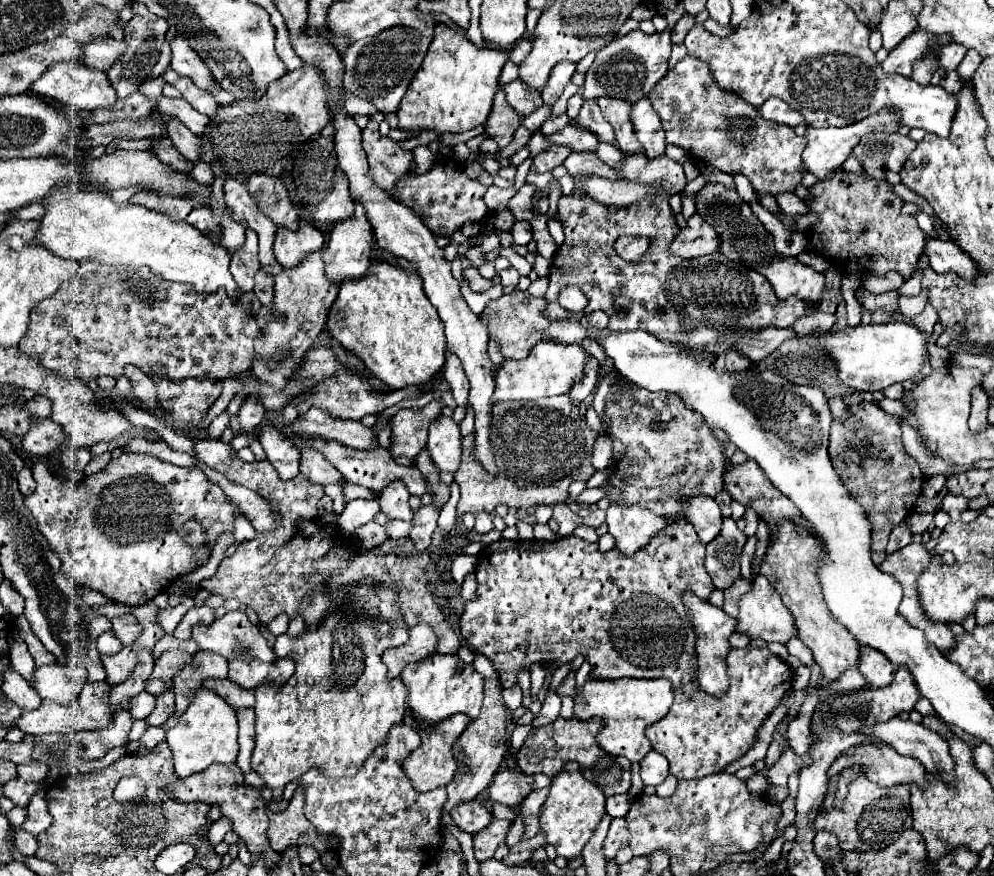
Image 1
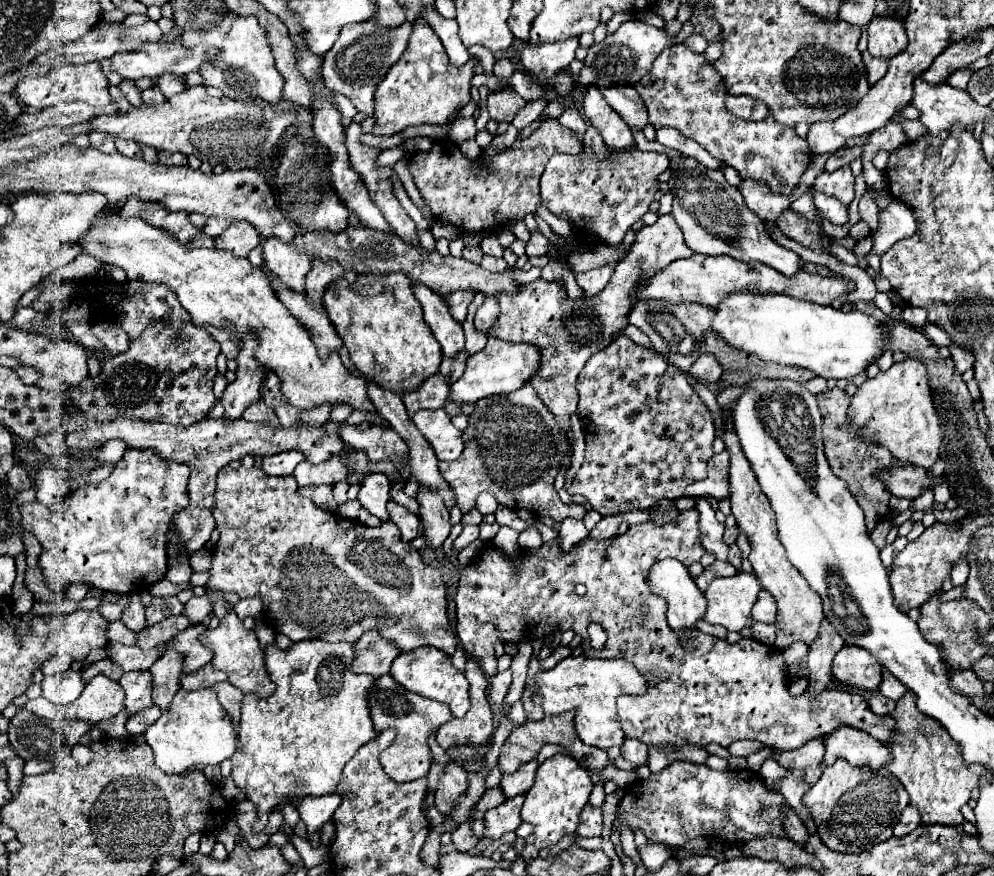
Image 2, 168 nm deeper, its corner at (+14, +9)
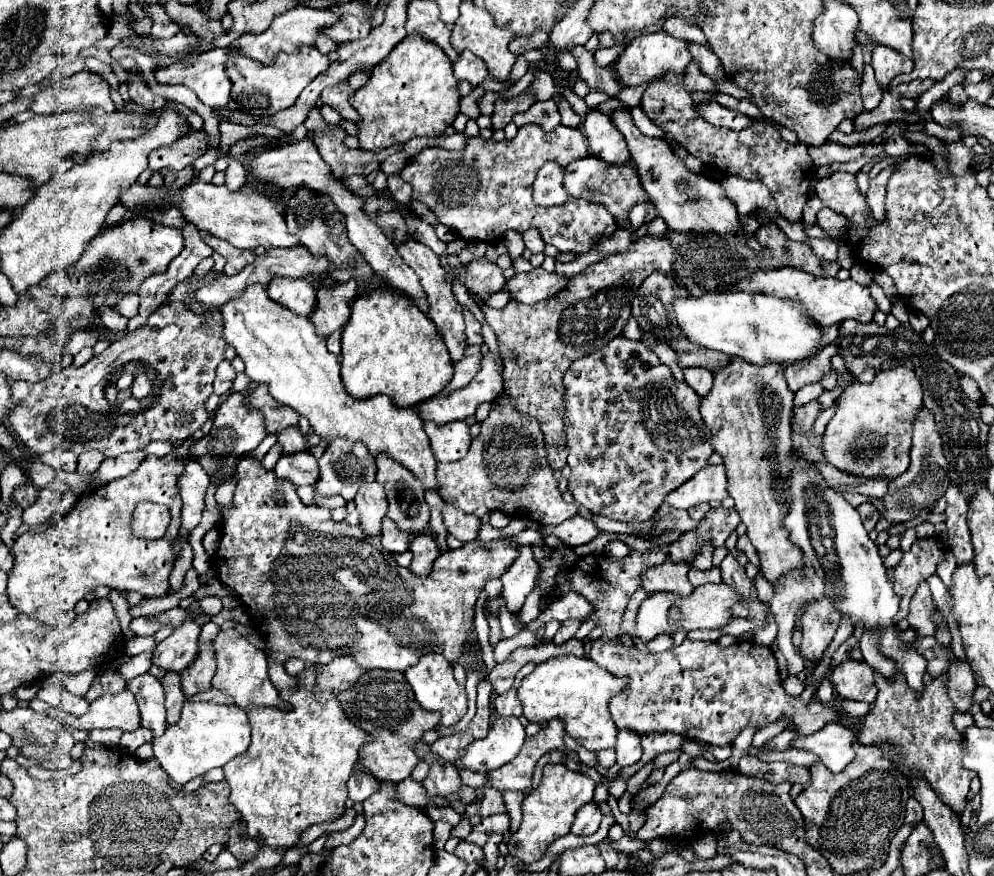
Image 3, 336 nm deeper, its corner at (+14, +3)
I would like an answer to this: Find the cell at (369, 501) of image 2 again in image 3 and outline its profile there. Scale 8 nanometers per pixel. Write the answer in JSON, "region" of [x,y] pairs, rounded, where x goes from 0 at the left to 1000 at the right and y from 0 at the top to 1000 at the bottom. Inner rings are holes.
{"region":[[[382,550],[364,553],[360,564],[356,566],[356,573],[358,573],[358,582],[362,587],[362,600],[364,600],[366,610],[380,612],[382,610],[382,596],[390,582],[386,555]]]}

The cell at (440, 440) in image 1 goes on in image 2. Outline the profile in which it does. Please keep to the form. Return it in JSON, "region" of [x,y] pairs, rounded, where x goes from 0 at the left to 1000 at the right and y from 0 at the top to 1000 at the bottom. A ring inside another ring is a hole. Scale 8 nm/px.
{"region":[[[423,468],[416,473],[414,482],[423,491],[423,495],[433,505],[441,525],[459,525],[465,516],[465,493],[459,491],[453,482],[453,475],[443,468]]]}

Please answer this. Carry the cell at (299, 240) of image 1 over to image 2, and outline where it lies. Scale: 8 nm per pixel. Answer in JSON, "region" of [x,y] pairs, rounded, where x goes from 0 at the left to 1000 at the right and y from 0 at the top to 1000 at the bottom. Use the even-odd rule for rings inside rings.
{"region":[[[278,269],[264,274],[268,304],[294,331],[306,331],[306,315],[312,306],[312,295],[306,288],[298,288],[296,276],[286,276]]]}

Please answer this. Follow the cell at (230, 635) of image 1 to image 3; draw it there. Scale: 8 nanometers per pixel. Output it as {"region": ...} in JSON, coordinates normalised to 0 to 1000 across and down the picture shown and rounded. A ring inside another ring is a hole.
{"region":[[[221,719],[215,731],[215,749],[217,749],[217,769],[213,774],[213,783],[231,792],[235,804],[241,808],[252,806],[274,806],[282,811],[292,811],[292,804],[286,801],[270,774],[270,753],[268,744],[252,735],[239,719]]]}

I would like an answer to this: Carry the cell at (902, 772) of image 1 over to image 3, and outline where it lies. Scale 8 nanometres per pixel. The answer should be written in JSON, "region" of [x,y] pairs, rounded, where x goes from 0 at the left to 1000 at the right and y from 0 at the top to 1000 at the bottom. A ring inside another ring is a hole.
{"region":[[[833,824],[829,833],[823,833],[821,838],[799,842],[795,847],[795,854],[819,858],[825,865],[825,870],[829,870],[831,877],[843,881],[849,879],[851,872],[857,870],[857,865],[861,863],[857,856],[857,847],[859,847],[857,833],[849,831],[843,824]]]}

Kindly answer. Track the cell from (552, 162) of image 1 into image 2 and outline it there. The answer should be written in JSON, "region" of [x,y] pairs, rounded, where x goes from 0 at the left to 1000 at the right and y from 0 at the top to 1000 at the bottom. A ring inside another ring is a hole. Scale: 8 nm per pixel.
{"region":[[[549,135],[543,139],[541,148],[535,151],[535,155],[531,155],[525,162],[519,160],[515,164],[515,169],[511,169],[507,176],[499,178],[493,186],[484,188],[473,185],[465,178],[465,174],[459,167],[455,167],[451,160],[445,160],[445,162],[439,162],[437,169],[433,169],[431,174],[419,174],[412,180],[412,199],[416,203],[419,215],[423,217],[423,224],[431,231],[433,240],[437,242],[437,247],[441,251],[459,256],[465,263],[493,263],[499,258],[503,260],[511,251],[525,251],[529,244],[537,244],[539,233],[543,231],[541,201],[549,192],[553,178],[557,174],[584,174],[584,171],[586,171],[586,164],[581,162],[579,153],[573,146],[567,146],[559,135]]]}

